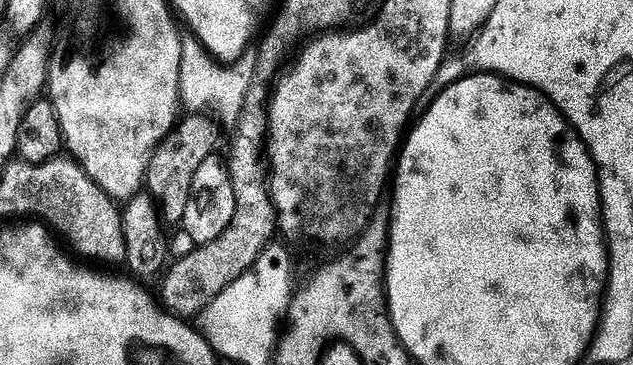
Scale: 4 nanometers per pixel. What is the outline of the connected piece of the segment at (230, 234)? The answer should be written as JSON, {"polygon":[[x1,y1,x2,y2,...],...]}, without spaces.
{"polygon":[[255,86,251,91,246,91,247,99,243,102,243,111,239,114,239,123,235,126,235,139,231,142,231,162,229,158,229,169,231,171,231,183,233,184,233,196,235,207,233,208,233,220,229,220,229,228,221,232,221,236,212,242,204,242,196,245,195,250,189,255,176,257,166,267,163,278,163,298,161,306,164,311,182,320,191,320,198,316,211,304,211,301,233,280,237,280,249,269,261,256,266,246,272,245,277,234,277,223,275,220,275,205,271,199,271,187,269,185,269,170,265,165,265,143,267,141,267,108,269,101,268,87]]}

